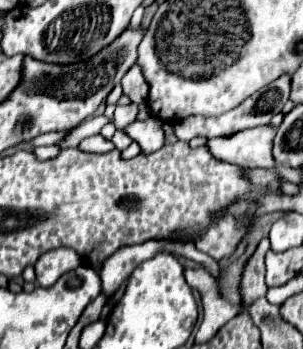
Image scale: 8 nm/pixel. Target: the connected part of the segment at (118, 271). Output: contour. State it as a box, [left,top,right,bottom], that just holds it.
[99,240,219,308]

